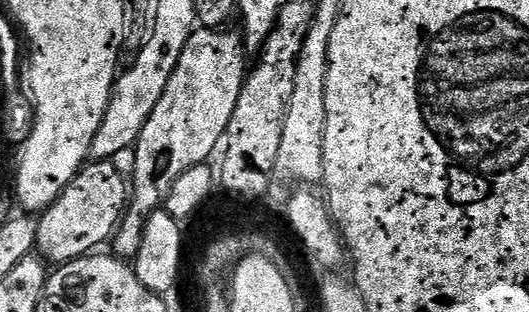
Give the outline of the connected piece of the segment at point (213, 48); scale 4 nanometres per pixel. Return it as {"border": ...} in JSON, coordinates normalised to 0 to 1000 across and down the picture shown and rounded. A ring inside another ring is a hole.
{"border":[[[374,87],[365,99],[361,122],[353,135],[353,147],[346,147],[346,173],[338,173],[338,212],[331,212],[331,237],[323,237],[323,263],[316,263],[316,288],[308,288],[308,314],[301,314],[301,327],[293,340],[293,353],[285,365],[285,378],[270,404],[267,439],[259,449],[255,484],[250,490],[250,500],[253,500],[251,564],[248,551],[248,638],[240,657],[240,676],[236,689],[229,696],[229,712],[221,721],[219,747],[210,772],[210,792],[214,792],[210,795],[212,817],[227,821],[229,830],[238,840],[250,837],[263,814],[263,795],[270,776],[274,718],[282,708],[284,692],[310,657],[312,638],[319,631],[319,615],[331,596],[335,574],[369,532],[389,522],[389,516],[397,510],[393,500],[399,497],[408,474],[412,484],[414,465],[425,446],[425,420],[433,410],[437,365],[444,365],[444,340],[452,327],[456,279],[463,272],[463,247],[467,240],[467,215],[463,218],[463,189],[467,189],[467,179],[459,163],[457,119],[450,112],[446,99],[442,99],[444,106],[433,99],[435,96],[412,96],[406,90],[382,87]]]}

